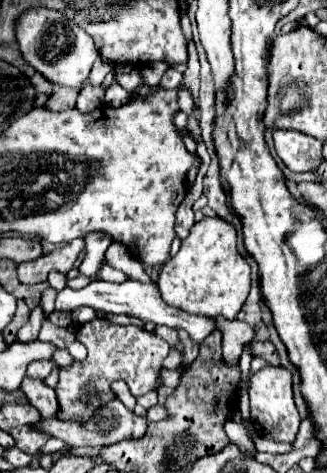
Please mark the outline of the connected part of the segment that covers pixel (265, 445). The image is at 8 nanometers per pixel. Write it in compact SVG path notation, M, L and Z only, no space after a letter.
M250 424L250 434L252 434L254 442L256 442L258 452L272 452L272 454L284 454L284 452L290 452L290 444L278 444L278 442L274 442L274 440L268 440L268 438L256 434L256 430L254 430L252 424Z

